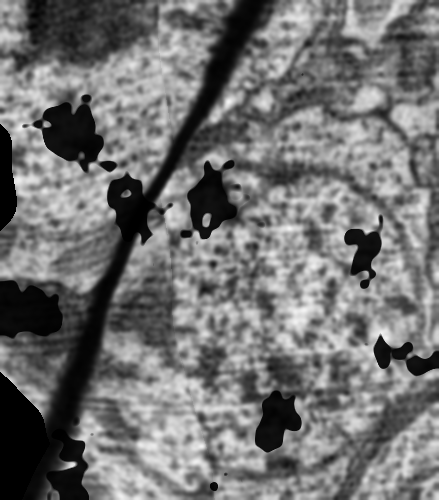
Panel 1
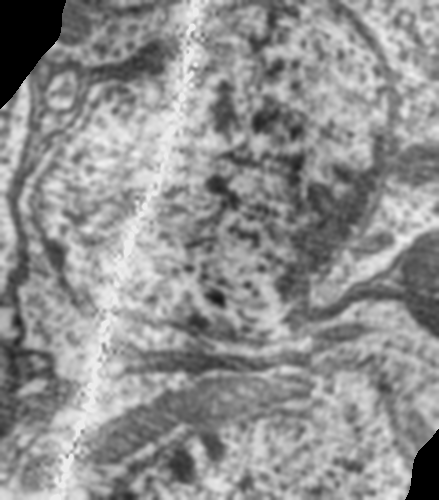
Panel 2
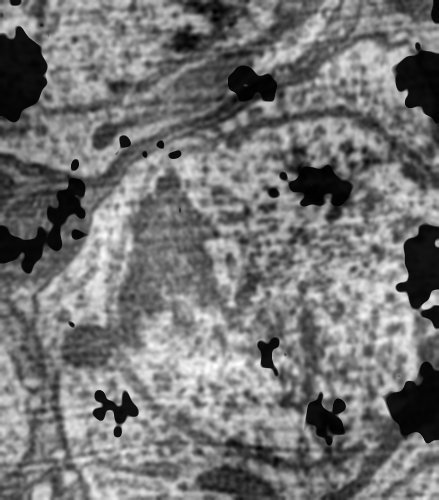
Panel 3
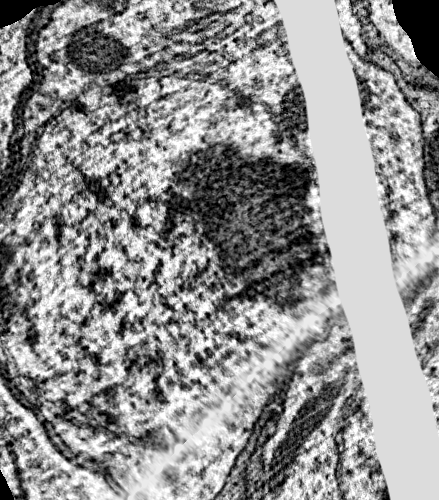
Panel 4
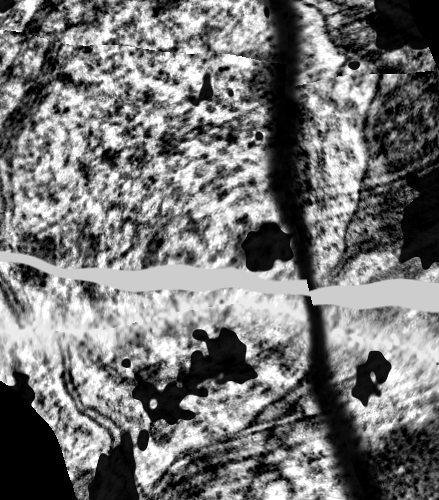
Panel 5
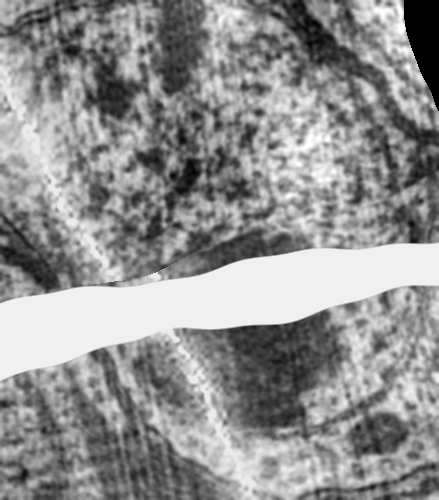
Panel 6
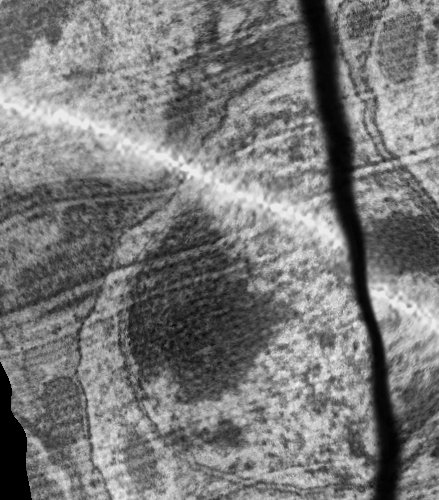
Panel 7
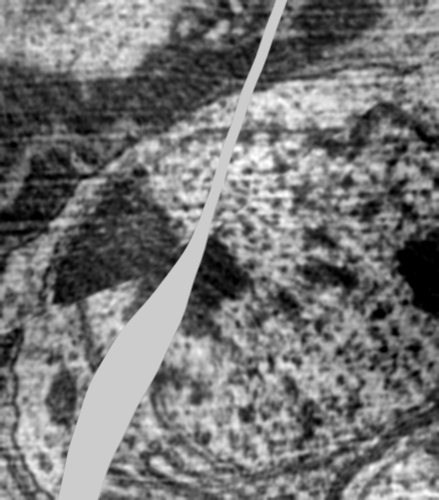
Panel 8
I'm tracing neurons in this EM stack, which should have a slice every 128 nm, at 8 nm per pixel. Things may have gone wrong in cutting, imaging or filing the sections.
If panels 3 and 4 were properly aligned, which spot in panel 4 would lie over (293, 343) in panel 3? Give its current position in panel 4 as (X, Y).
(114, 194)

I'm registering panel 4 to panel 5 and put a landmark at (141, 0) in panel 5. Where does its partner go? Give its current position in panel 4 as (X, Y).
(111, 83)

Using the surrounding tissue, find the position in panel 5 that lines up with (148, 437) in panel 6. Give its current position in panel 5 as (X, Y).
(358, 246)

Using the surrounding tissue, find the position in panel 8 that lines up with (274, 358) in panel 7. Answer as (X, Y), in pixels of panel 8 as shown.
(249, 318)

